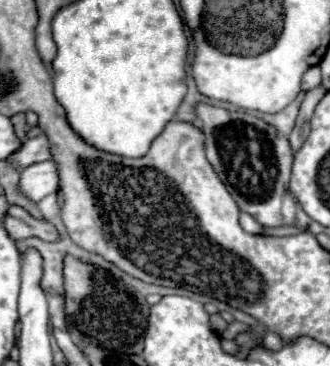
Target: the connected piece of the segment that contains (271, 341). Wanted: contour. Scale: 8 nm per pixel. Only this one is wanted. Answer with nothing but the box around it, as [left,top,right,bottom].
[259,332,283,350]

